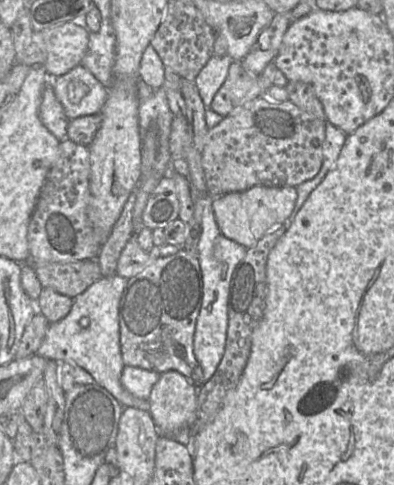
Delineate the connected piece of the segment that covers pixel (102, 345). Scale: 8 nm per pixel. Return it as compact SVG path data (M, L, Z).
M117 274L110 277L102 276L76 296L68 315L49 325L36 355L47 360L69 362L74 366L79 366L94 378L94 383L109 391L123 407L149 411L148 400L133 396L121 384L125 364L120 347L119 303L127 280Z

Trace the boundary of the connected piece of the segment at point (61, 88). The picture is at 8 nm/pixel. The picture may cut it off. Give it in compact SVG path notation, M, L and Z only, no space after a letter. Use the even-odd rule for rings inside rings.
M82 64L50 82L69 120L101 112L108 90Z

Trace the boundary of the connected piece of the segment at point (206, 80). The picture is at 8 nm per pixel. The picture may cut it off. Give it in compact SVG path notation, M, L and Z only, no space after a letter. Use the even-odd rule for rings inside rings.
M213 55L197 75L194 83L206 108L225 82L229 67L235 61L230 55Z

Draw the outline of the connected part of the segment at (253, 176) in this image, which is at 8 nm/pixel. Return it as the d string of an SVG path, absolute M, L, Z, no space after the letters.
M264 95L257 99L245 104L238 110L234 110L214 127L208 128L204 149L202 153L202 168L204 172L205 182L208 193L212 197L218 197L231 192L245 191L253 186L298 186L299 184L312 179L319 172L322 161L322 148L325 140L325 125L326 120L319 119L312 114L305 112L304 110L297 107L291 101L271 101Z

